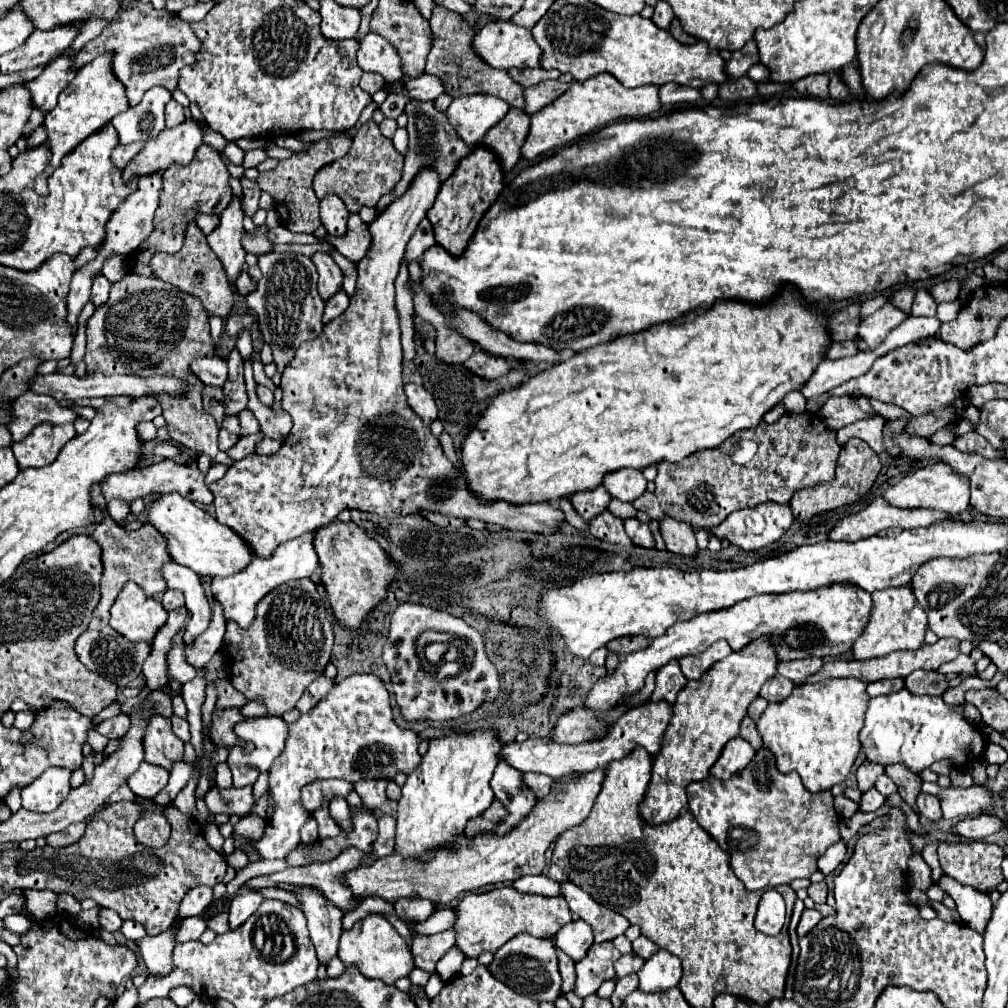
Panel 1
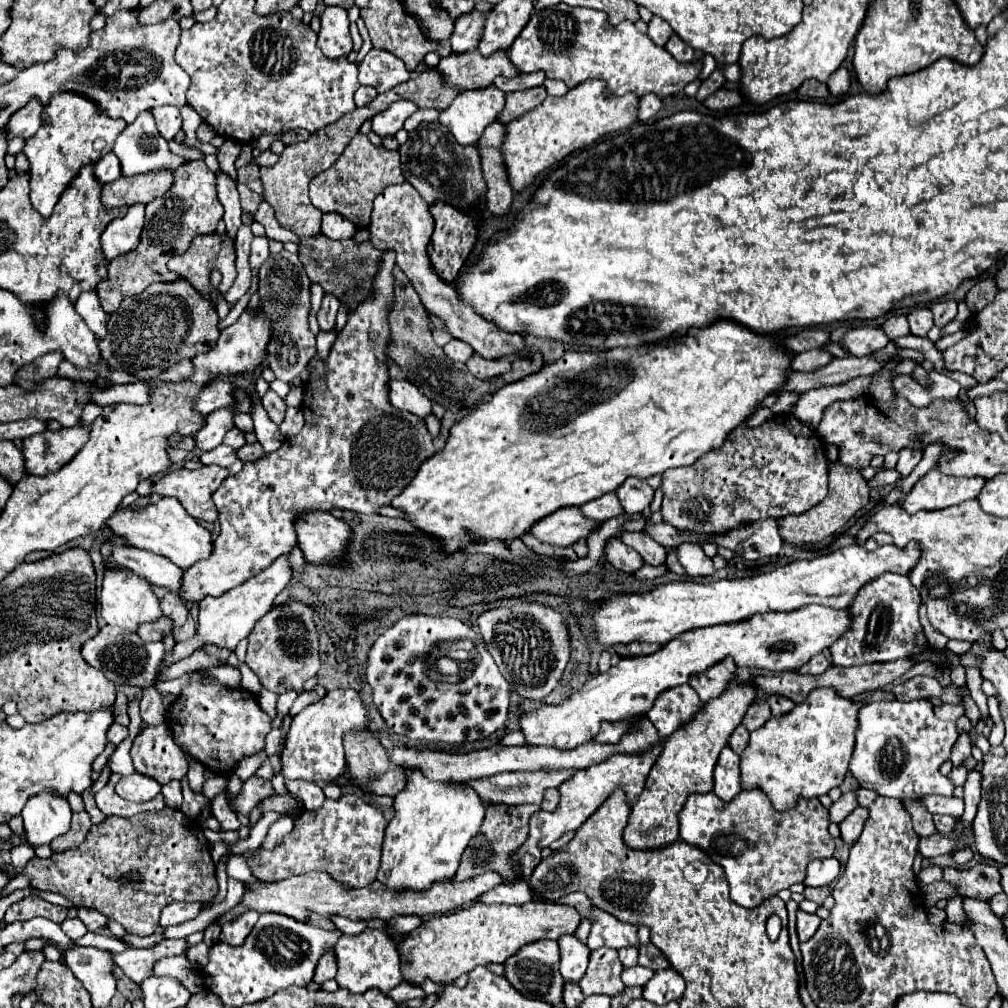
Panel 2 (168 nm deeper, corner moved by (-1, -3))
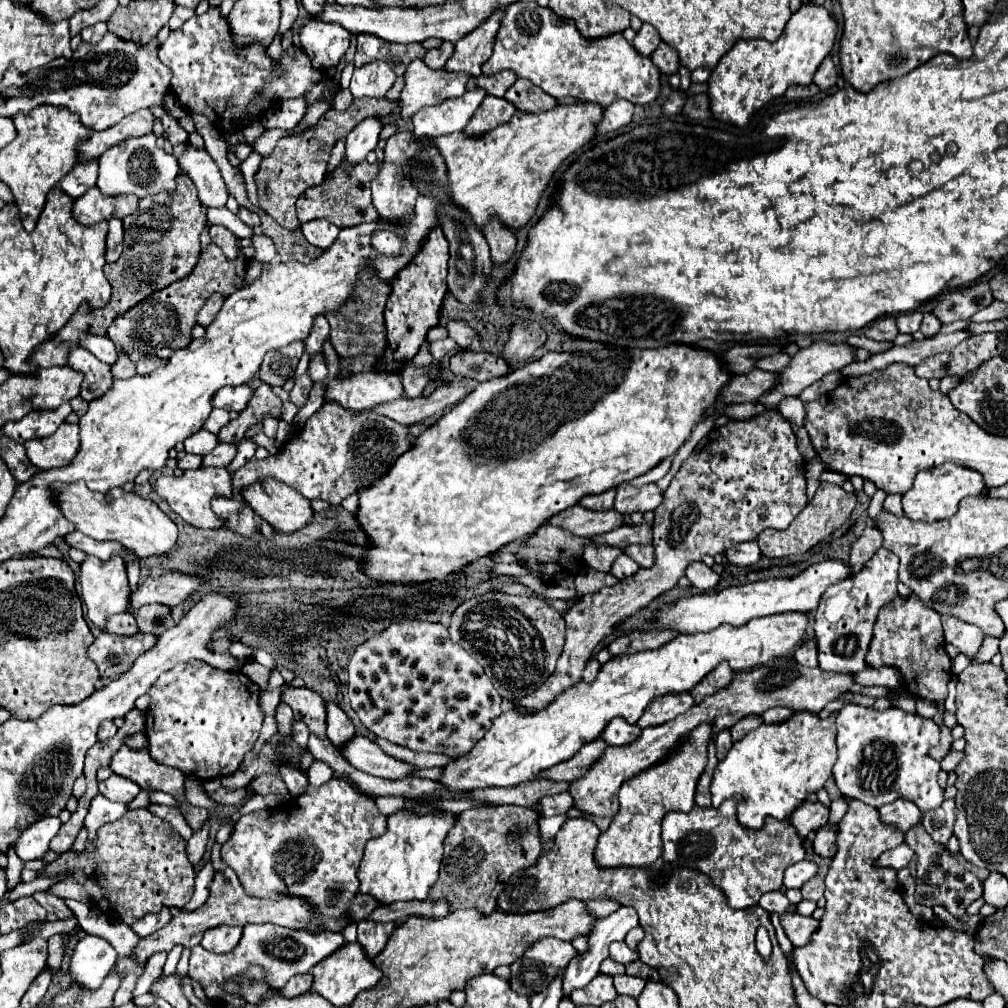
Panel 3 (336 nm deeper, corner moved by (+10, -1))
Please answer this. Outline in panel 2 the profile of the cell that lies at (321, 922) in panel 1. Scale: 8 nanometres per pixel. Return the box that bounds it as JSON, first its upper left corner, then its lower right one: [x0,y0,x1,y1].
[315,948,337,984]

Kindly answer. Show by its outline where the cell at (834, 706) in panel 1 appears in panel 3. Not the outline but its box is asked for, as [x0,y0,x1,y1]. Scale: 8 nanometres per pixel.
[710,712,836,830]

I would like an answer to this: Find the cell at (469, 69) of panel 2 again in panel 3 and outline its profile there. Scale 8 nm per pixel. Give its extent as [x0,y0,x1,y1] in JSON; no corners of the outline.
[400,60,468,120]

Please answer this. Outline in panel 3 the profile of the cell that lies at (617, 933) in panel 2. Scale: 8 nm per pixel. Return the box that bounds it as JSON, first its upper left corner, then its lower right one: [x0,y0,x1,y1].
[610,942,638,964]

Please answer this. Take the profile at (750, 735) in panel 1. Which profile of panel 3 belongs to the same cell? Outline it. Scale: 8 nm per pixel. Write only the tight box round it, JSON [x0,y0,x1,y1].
[716,730,732,760]

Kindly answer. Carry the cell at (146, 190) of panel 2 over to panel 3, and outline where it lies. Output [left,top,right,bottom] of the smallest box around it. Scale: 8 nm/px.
[72,188,138,226]

